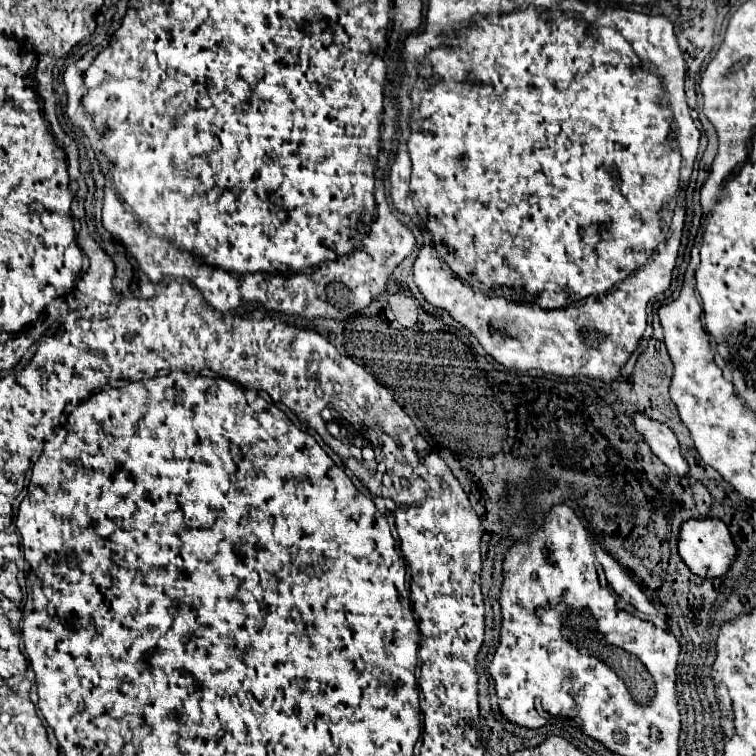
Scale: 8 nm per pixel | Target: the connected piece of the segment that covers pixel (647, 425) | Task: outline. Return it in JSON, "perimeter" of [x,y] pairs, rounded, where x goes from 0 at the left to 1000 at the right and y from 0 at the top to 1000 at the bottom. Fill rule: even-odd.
{"perimeter":[[[845,544],[837,546],[835,554],[837,554],[837,562],[840,562],[843,573],[851,575],[851,581],[856,583],[856,589],[861,591],[861,597],[888,623],[893,623],[896,628],[903,631],[911,623],[911,618],[909,618],[909,610],[903,607],[903,602],[898,597],[898,586],[896,586],[896,578],[890,575],[890,570],[880,560],[864,557],[864,554],[858,554],[856,549],[851,549]]]}

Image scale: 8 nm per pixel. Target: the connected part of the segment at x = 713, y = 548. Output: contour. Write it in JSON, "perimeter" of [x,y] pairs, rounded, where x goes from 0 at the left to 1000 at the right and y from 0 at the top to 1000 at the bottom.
{"perimeter":[[[911,687],[901,694],[901,708],[898,708],[898,737],[909,747],[909,753],[925,763],[956,763],[970,739],[972,739],[972,721],[964,708],[964,700],[956,689],[951,687]]]}

